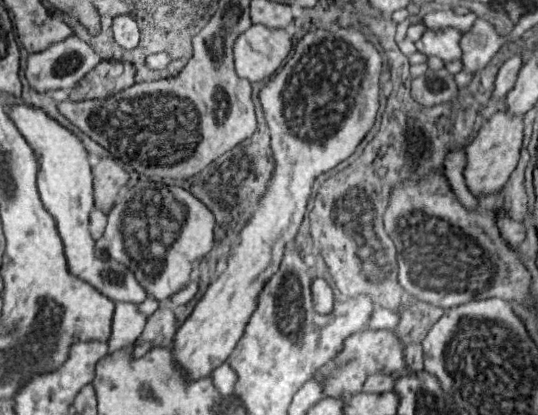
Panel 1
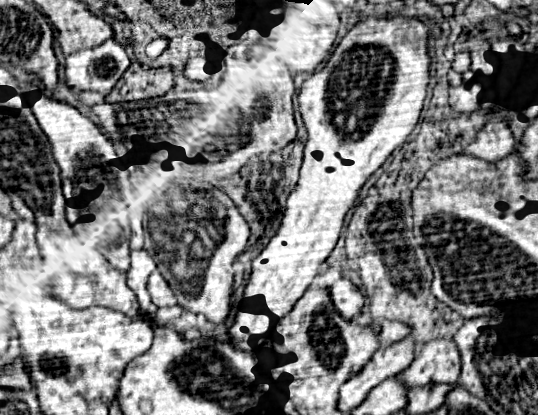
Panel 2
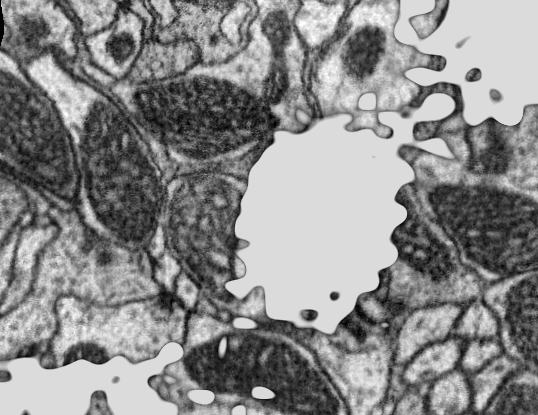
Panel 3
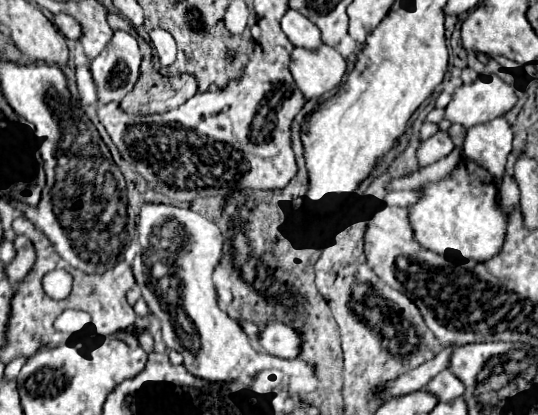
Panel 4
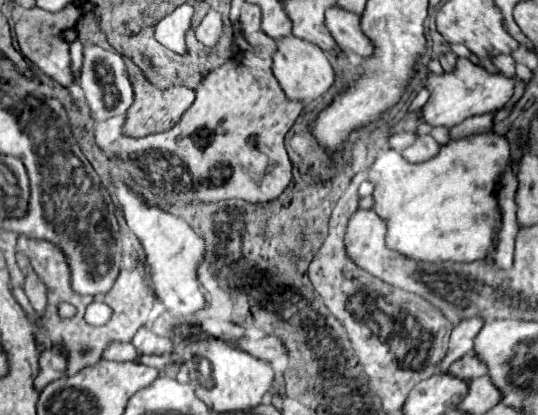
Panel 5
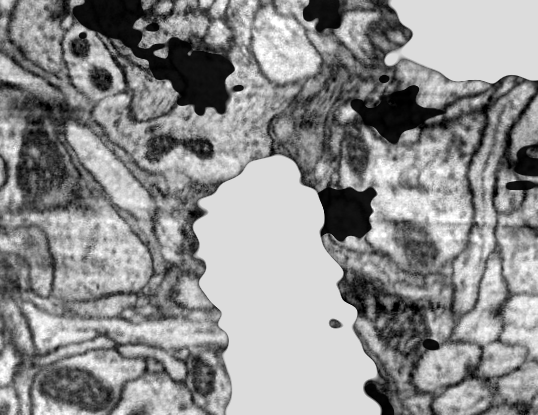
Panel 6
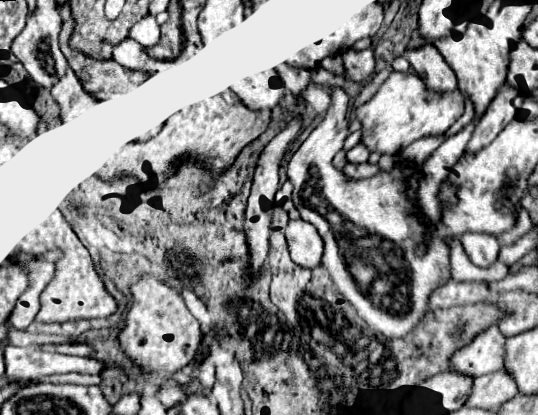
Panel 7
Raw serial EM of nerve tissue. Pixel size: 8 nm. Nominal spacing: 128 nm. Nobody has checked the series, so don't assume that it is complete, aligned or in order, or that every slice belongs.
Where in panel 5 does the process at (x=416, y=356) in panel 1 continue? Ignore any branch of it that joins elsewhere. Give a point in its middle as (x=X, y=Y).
(x=469, y=369)

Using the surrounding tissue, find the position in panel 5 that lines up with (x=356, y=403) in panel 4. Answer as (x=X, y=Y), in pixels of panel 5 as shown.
(x=370, y=402)

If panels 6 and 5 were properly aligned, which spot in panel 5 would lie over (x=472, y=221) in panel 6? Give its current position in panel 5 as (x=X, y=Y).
(x=484, y=244)

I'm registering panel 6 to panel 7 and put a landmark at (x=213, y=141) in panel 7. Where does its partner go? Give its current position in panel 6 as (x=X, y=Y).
(x=243, y=113)

